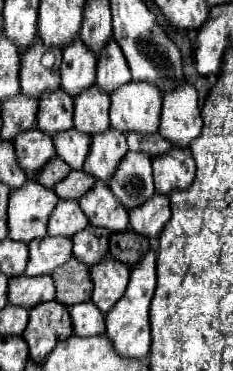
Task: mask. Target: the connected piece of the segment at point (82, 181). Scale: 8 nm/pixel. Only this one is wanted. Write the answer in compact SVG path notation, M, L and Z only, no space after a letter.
M73 171L67 175L67 179L63 179L59 185L55 185L55 193L63 201L81 199L93 185L95 185L93 177L87 177L87 173L83 173L83 171Z

